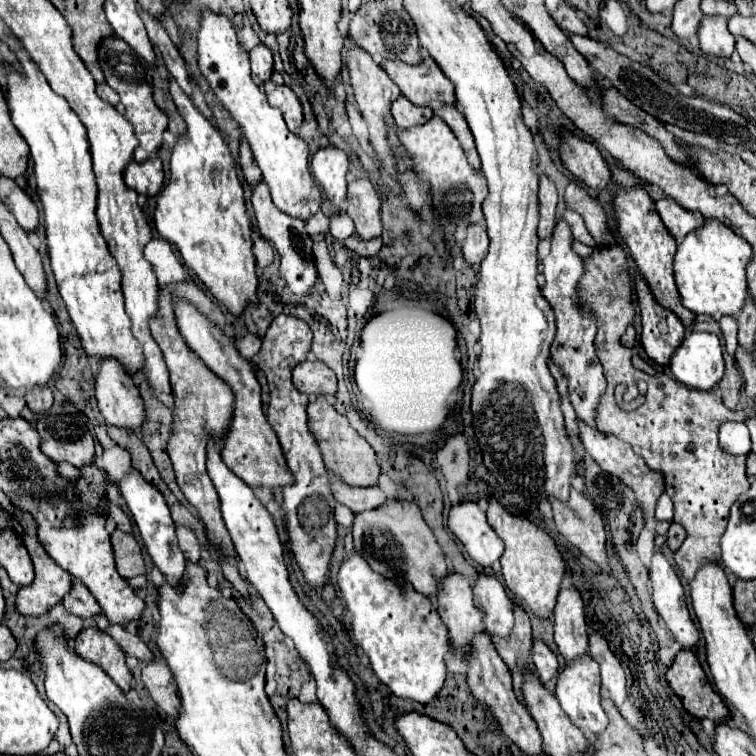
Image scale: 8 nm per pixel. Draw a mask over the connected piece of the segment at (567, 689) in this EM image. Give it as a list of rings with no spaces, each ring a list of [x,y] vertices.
[[[584,654],[582,658],[574,660],[572,664],[568,664],[564,668],[564,672],[558,676],[558,684],[556,684],[556,698],[562,706],[562,710],[568,714],[568,718],[572,720],[572,724],[580,730],[588,730],[594,736],[598,736],[600,732],[606,730],[608,718],[602,710],[602,698],[600,698],[600,668],[598,664],[592,660],[592,656]]]

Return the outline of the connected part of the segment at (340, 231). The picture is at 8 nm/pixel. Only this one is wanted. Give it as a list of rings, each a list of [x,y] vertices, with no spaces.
[[[338,212],[330,218],[330,234],[338,240],[344,242],[348,236],[354,234],[354,224],[346,212]]]

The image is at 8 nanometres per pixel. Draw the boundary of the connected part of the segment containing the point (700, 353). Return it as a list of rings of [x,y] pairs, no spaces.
[[[688,332],[670,356],[672,376],[698,390],[710,390],[724,374],[722,344],[716,334]]]

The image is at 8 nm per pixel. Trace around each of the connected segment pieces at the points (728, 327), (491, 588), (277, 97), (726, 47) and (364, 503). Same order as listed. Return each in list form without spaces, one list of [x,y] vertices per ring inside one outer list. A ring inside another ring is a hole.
[[[722,316],[722,318],[718,320],[718,324],[720,324],[720,328],[722,328],[728,354],[734,354],[736,348],[738,348],[738,344],[736,344],[736,332],[738,332],[736,318],[732,318],[732,316]]]
[[[480,576],[474,586],[474,604],[484,612],[486,632],[508,638],[514,626],[514,600],[506,594],[502,582],[494,576]]]
[[[272,80],[264,82],[264,92],[268,96],[268,102],[276,108],[280,108],[288,128],[294,132],[302,124],[302,106],[296,98],[296,94],[288,86],[274,84]]]
[[[704,16],[700,30],[700,48],[704,54],[730,58],[734,52],[734,36],[728,30],[728,18],[722,16]]]
[[[330,474],[330,490],[336,496],[336,500],[340,504],[348,506],[352,512],[376,508],[376,506],[382,504],[382,500],[386,500],[386,494],[378,486],[368,486],[368,488],[350,486],[334,474]]]

